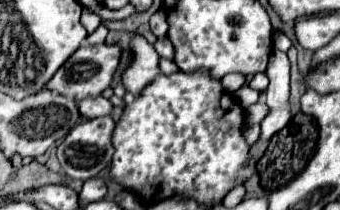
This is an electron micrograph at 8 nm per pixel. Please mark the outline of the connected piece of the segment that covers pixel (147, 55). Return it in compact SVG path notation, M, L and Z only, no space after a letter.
M142 35L132 37L130 53L132 53L132 61L122 71L122 83L126 91L130 91L136 97L140 87L144 87L144 83L150 83L160 73L158 53L154 51L154 45L150 45Z

